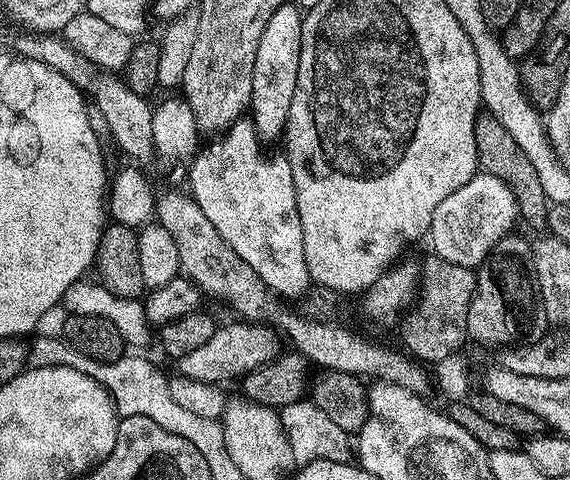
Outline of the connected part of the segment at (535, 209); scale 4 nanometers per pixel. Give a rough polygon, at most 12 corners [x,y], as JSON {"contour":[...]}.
{"contour":[[489,112],[474,122],[479,167],[504,180],[518,217],[547,229],[536,168]]}

